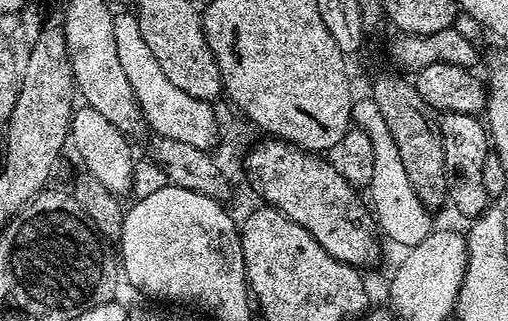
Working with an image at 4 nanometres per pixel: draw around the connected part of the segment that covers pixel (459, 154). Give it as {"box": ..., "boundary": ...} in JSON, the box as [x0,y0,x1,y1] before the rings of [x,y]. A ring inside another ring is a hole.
{"box":[437,112,489,218],"boundary":[[[444,112],[438,117],[437,131],[445,150],[445,178],[447,200],[463,216],[474,218],[483,215],[489,207],[484,185],[484,165],[489,153],[489,133],[484,121],[475,114]]]}

